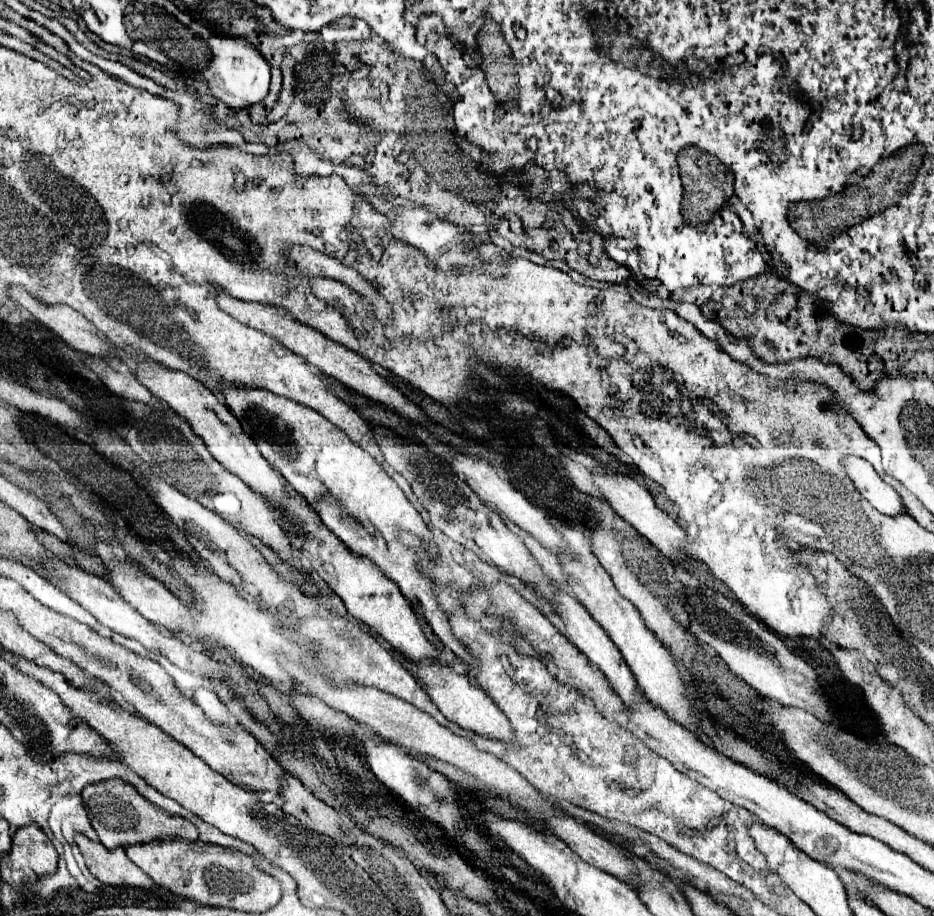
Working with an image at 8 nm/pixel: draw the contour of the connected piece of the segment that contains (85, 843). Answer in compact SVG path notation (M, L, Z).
M84 834L74 836L88 870L108 886L136 886L136 888L152 888L154 882L126 856L124 848L108 850L100 842L86 838Z

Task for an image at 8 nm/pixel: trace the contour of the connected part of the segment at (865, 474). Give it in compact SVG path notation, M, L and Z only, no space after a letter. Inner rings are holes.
M846 456L844 460L844 470L848 474L848 478L852 480L852 484L856 486L856 490L882 514L888 516L896 516L900 512L904 512L902 506L902 498L896 494L896 490L892 486L888 486L872 468L870 462L866 462L864 458L858 456Z

